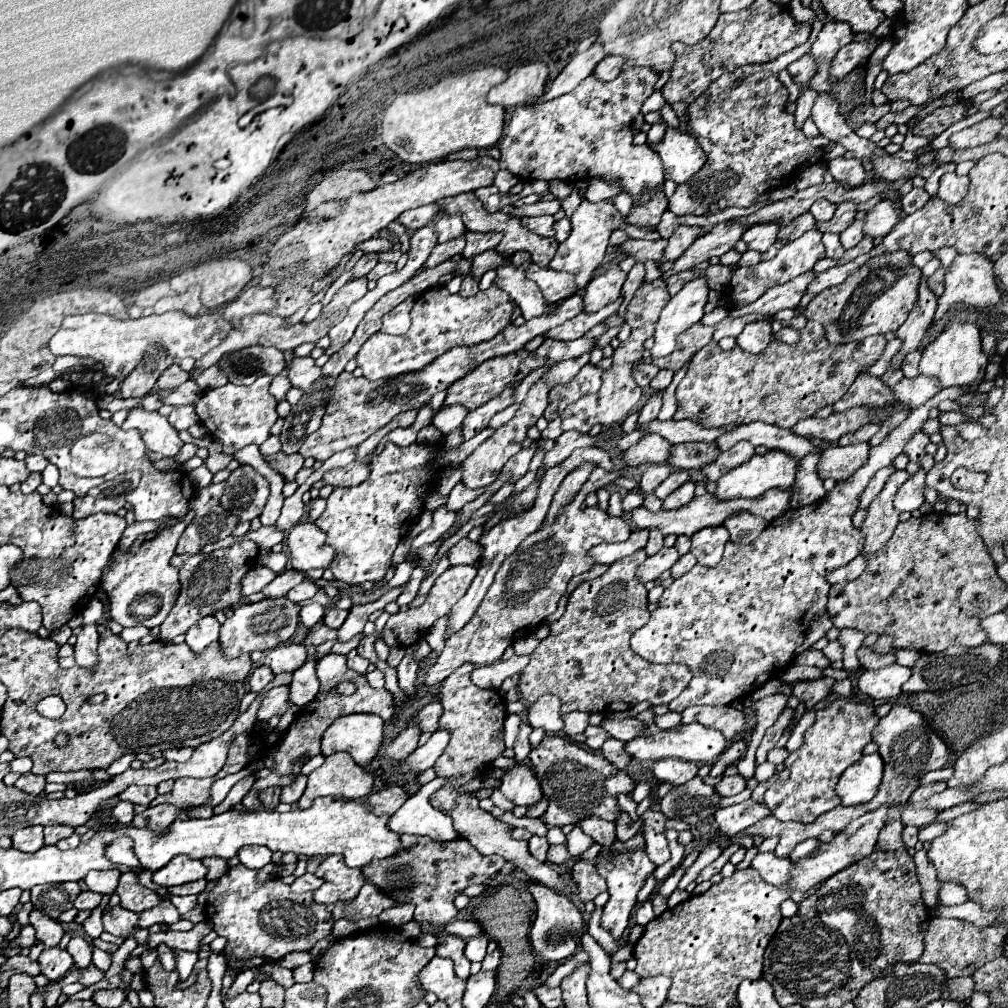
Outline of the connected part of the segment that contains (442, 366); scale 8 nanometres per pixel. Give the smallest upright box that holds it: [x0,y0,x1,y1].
[300,293,584,461]

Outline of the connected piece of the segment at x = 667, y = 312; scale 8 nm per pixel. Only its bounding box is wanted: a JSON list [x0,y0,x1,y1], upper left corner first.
[650,277,708,359]

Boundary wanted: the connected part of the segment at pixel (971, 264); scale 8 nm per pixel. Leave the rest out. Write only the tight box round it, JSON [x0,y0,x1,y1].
[934,255,1000,321]

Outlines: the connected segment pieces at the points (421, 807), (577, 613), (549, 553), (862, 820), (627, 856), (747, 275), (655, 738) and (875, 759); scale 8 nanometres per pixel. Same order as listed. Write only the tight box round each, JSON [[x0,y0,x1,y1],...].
[[388,775,460,841],[518,549,692,713],[422,463,632,687],[792,807,888,891],[594,833,656,937],[728,229,824,309],[626,709,730,763],[836,753,882,805]]

